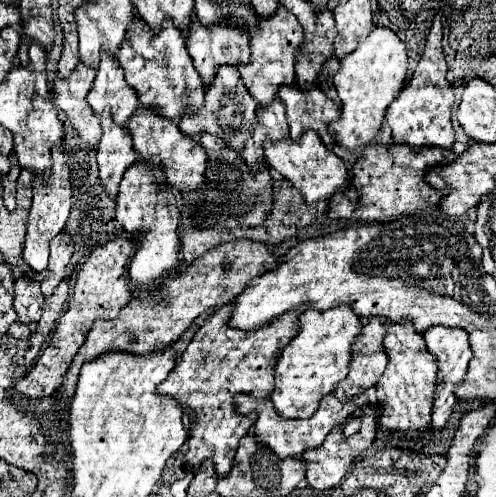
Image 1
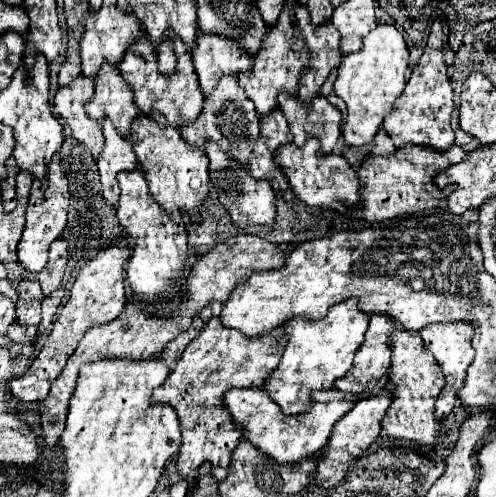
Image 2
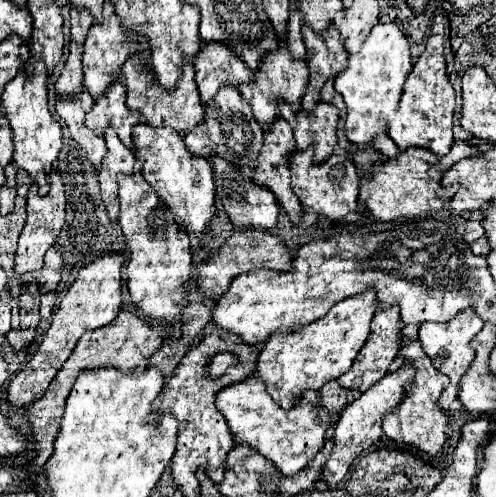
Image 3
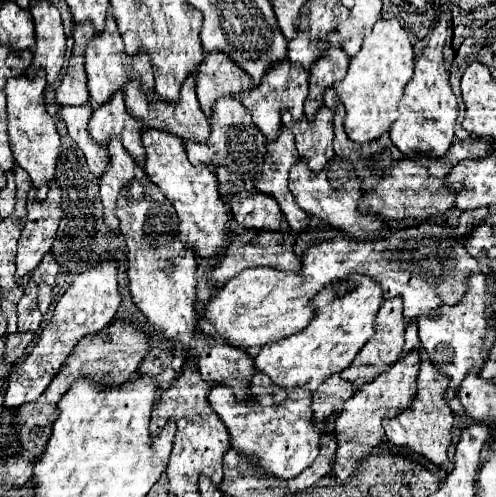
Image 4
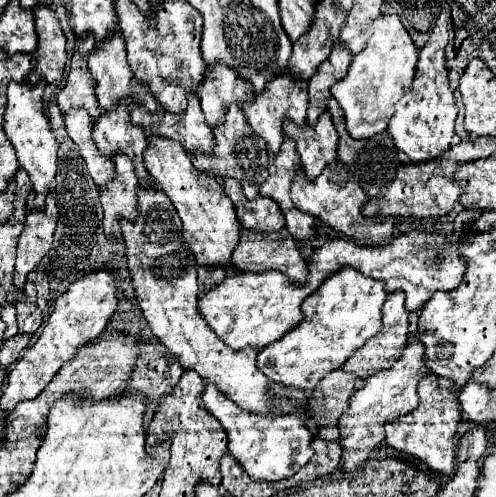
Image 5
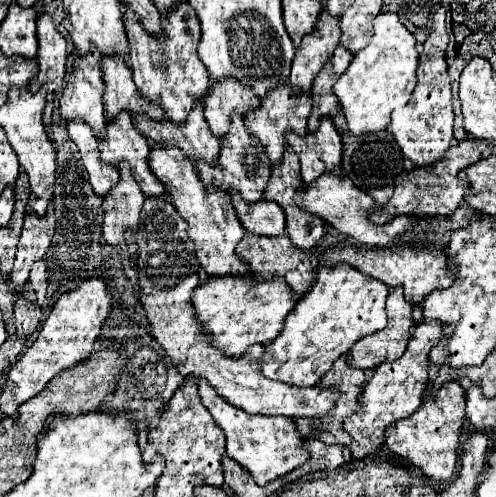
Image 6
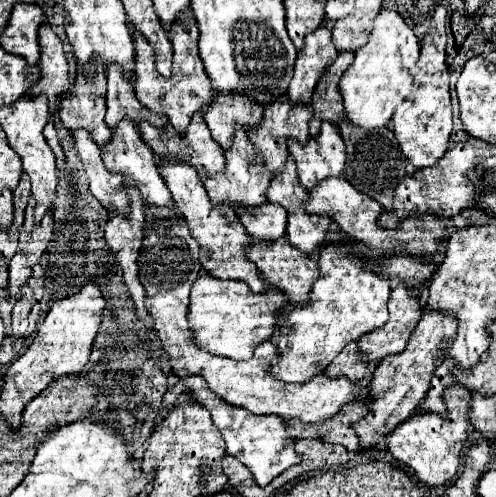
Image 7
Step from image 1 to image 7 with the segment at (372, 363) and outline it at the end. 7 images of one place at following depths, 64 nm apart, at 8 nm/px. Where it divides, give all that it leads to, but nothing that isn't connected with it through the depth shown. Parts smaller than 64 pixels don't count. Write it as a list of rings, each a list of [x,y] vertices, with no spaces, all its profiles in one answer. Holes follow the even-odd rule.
[[[398,284],[392,290],[388,312],[390,318],[382,328],[364,334],[358,340],[360,352],[364,352],[372,362],[382,360],[388,354],[400,354],[406,348],[406,342],[422,316],[418,298],[410,294],[406,284]]]

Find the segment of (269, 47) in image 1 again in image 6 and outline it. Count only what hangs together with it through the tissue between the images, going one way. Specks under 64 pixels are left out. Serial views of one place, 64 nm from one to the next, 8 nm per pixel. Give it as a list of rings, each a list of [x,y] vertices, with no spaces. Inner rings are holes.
[[[286,84],[282,88],[276,88],[276,90],[270,90],[268,96],[262,100],[260,108],[254,110],[254,112],[248,112],[246,114],[246,128],[248,132],[260,140],[260,144],[264,146],[264,152],[270,160],[270,164],[280,164],[282,160],[282,154],[286,150],[286,130],[292,130],[300,136],[306,134],[306,124],[308,124],[308,116],[310,116],[310,110],[312,110],[312,100],[308,94],[298,94],[298,92],[292,92],[292,88]]]

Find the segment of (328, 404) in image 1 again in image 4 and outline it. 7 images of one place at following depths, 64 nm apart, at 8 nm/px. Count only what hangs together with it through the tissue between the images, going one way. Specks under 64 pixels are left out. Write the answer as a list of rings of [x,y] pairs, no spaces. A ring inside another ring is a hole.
[[[256,374],[252,380],[252,402],[238,402],[230,388],[212,386],[208,402],[220,416],[230,432],[230,446],[244,458],[254,458],[252,468],[256,474],[276,476],[278,480],[290,480],[308,468],[318,456],[320,430],[312,422],[310,410],[312,394],[304,388],[276,388],[264,374]]]

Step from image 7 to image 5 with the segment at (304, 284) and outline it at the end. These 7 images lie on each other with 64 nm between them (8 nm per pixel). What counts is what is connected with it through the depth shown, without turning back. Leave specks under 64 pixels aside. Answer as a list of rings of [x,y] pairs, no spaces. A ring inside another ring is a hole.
[[[286,228],[278,232],[256,232],[256,230],[242,230],[240,232],[240,242],[236,244],[232,252],[232,264],[238,270],[252,270],[252,272],[266,272],[266,270],[278,270],[284,276],[288,276],[296,284],[304,284],[308,278],[308,262],[302,258],[300,250],[296,248],[294,238],[286,232]]]

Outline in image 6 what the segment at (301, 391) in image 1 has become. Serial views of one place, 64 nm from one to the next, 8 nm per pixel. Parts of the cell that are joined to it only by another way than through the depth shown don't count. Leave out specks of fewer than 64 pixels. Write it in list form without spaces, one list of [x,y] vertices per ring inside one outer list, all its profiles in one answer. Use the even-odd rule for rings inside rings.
[[[346,262],[332,268],[318,264],[316,284],[288,314],[278,338],[266,346],[268,352],[260,360],[262,374],[294,386],[316,384],[338,356],[346,354],[360,338],[386,326],[386,298],[388,286],[354,266]]]

